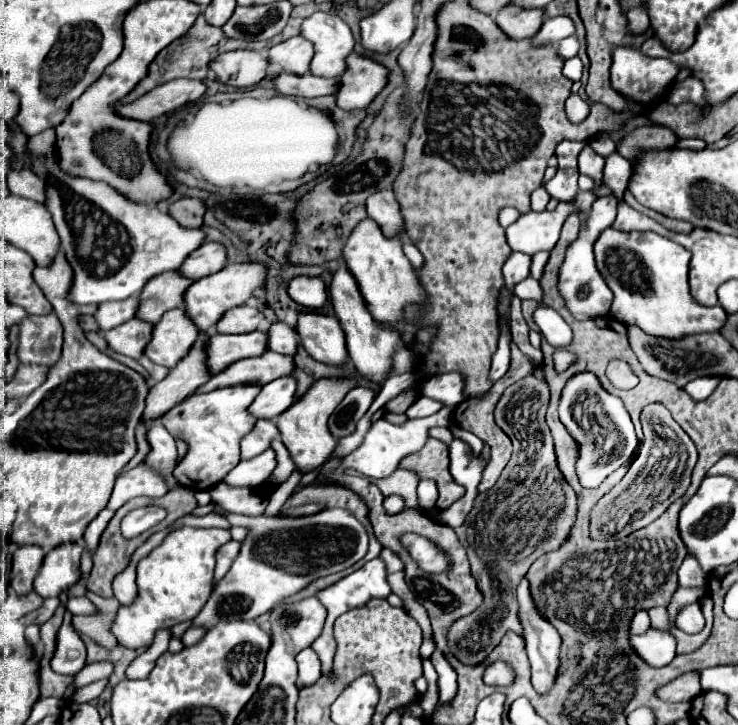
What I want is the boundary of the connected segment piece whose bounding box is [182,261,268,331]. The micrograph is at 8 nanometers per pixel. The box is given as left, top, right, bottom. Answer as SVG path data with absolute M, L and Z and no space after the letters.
M246 261L246 263L228 263L222 271L202 277L198 279L184 295L184 309L190 315L190 319L196 323L196 327L200 331L208 331L214 329L216 321L220 321L220 317L232 309L232 307L240 307L244 303L248 303L252 297L256 297L258 291L262 291L266 287L266 271L268 267L264 263L254 263L254 261Z

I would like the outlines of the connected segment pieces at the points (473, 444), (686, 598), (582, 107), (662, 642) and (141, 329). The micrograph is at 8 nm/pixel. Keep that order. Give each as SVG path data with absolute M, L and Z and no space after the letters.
M455 425L451 426L450 429L455 437L462 439L470 446L472 453L474 453L476 457L480 456L481 450L484 447L484 442L480 438L478 438L473 433L470 433L469 431L466 431Z
M680 587L676 593L674 593L674 599L668 607L668 613L670 613L670 619L674 621L676 619L676 613L682 605L688 605L692 601L698 601L700 597L704 597L704 593L708 591L708 587Z
M572 93L568 97L568 101L566 101L566 113L568 113L568 117L574 123L580 123L588 115L588 111L590 111L590 105L578 93Z
M648 629L644 635L630 635L636 653L654 667L664 667L676 657L676 641L672 635Z
M132 317L132 321L126 321L124 325L106 331L104 337L114 351L140 359L144 355L148 339L152 339L152 329L154 329L152 323Z

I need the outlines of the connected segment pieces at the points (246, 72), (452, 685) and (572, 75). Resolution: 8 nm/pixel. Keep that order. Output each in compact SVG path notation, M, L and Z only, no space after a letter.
M238 49L228 51L216 57L210 63L210 69L216 73L216 77L224 85L232 87L254 87L266 77L268 69L268 57L260 51L250 49Z
M434 651L432 653L432 663L436 667L436 673L438 673L438 689L440 689L440 703L448 703L454 699L456 695L456 671L454 667L450 665L450 661L444 657L442 651Z
M578 57L568 59L566 65L564 65L564 75L568 79L572 79L572 81L580 81L580 77L582 77L582 61Z

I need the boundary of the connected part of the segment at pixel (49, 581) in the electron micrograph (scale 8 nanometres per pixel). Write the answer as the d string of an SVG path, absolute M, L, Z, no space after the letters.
M60 545L52 549L34 581L34 591L42 597L58 597L64 589L70 589L80 579L80 555L82 545Z

